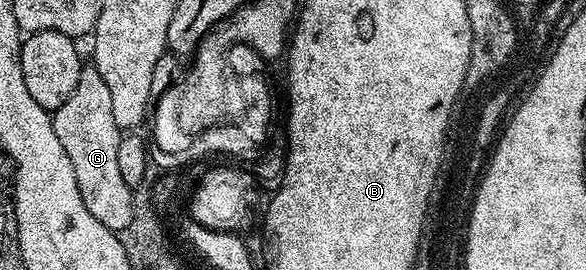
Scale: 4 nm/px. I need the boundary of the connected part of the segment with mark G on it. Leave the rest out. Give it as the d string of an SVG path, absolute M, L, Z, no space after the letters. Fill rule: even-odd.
M93 65L83 66L80 81L72 89L72 97L52 113L56 137L72 161L72 170L76 172L76 185L88 213L100 221L108 230L115 233L125 232L134 216L134 188L124 182L119 168L119 146L124 132L116 125L112 117L112 97L108 94L108 85L100 77Z

